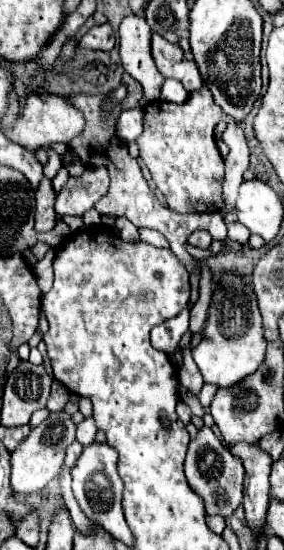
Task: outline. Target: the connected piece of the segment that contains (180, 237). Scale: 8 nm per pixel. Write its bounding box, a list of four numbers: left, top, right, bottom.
[70,95,227,273]

